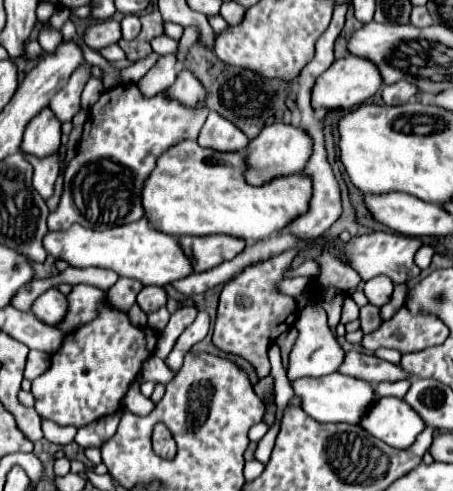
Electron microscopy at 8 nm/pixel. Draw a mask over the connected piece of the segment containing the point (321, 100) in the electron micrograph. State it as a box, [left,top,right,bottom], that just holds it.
[313,56,383,110]

